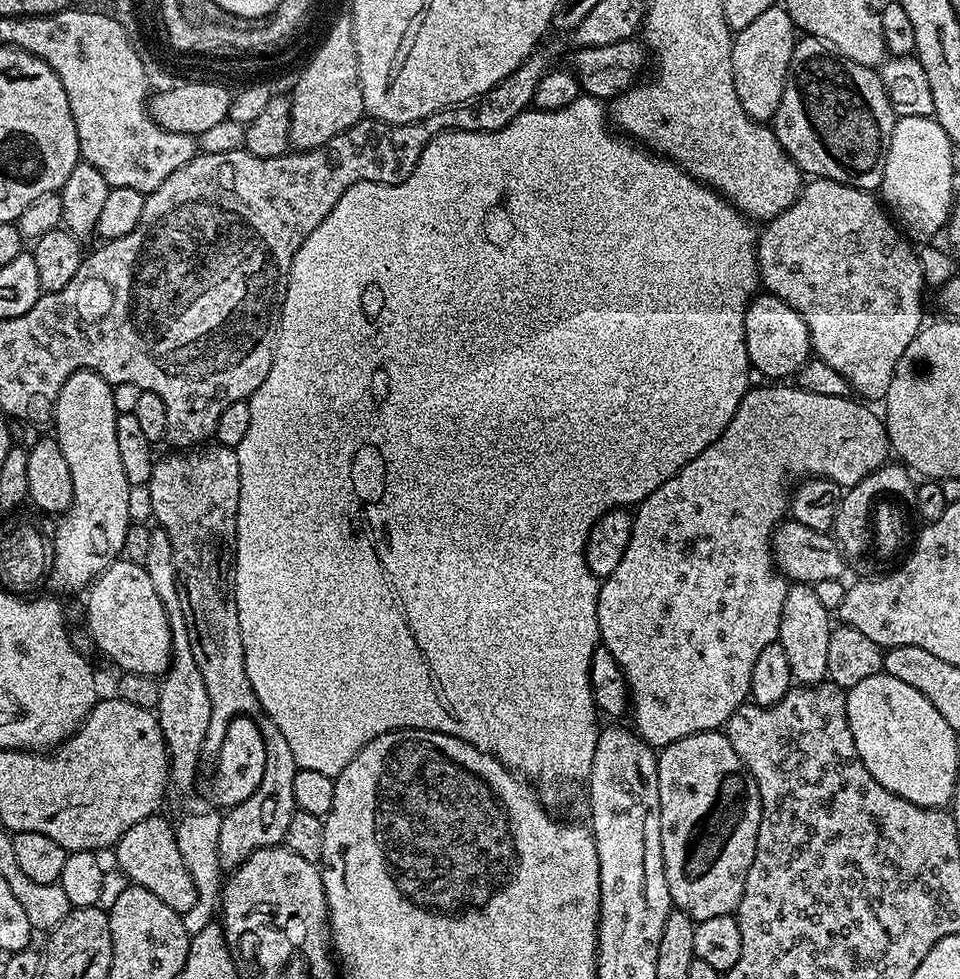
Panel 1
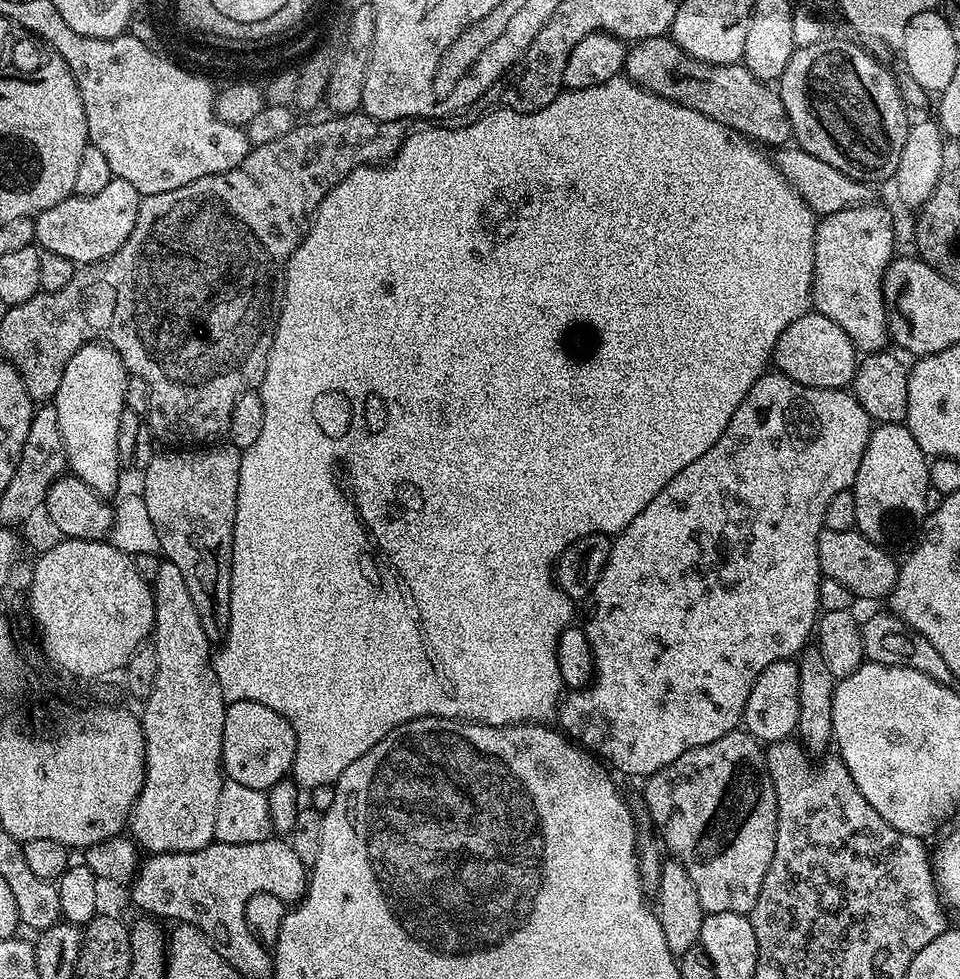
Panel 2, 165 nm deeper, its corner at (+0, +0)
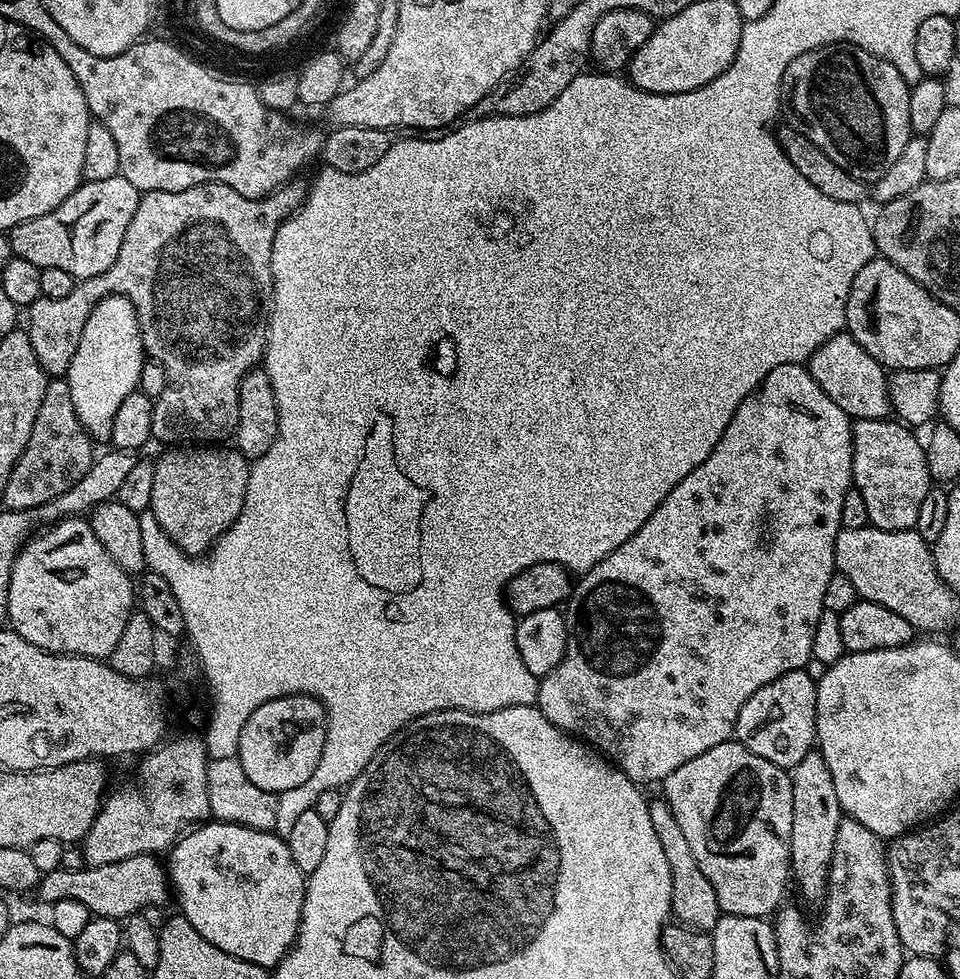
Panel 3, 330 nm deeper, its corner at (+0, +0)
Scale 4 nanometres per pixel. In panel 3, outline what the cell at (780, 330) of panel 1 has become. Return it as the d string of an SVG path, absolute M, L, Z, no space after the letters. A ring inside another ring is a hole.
M847 334L832 336L806 361L808 372L842 406L842 410L852 420L882 420L892 412L892 403L888 397L888 376L884 365L873 356L866 354L854 337Z

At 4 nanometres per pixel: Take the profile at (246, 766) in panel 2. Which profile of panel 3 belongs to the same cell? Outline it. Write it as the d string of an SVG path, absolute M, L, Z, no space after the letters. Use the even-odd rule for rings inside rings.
M283 696L282 698L274 698L268 700L264 704L257 704L249 711L246 722L242 726L242 730L238 733L237 742L234 744L235 755L241 762L242 768L246 772L250 782L264 791L270 791L275 794L285 792L286 790L294 790L294 786L302 786L302 782L306 782L306 778L310 778L310 774L314 774L314 766L318 766L318 758L322 758L322 746L326 742L326 730L328 729L328 721L324 714L324 707L320 700L315 700L313 696Z

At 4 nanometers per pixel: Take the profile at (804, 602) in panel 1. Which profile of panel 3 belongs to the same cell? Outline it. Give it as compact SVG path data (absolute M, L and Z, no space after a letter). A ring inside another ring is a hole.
M813 750L790 769L792 789L794 790L794 826L790 826L790 869L794 888L797 888L808 900L823 901L824 891L828 888L828 867L834 854L834 838L838 838L838 826L842 819L838 794L834 791L834 777L830 775L830 766L826 766L826 758L822 758L819 750Z

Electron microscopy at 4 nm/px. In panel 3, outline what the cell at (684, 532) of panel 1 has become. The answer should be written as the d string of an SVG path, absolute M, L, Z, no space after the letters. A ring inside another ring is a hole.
M804 364L774 366L763 382L740 403L738 410L734 410L734 418L730 418L730 426L722 430L722 438L718 438L718 446L714 446L710 458L706 458L702 466L690 470L690 474L662 498L658 510L654 510L654 514L650 514L650 518L646 518L646 522L642 522L638 531L622 542L618 550L595 561L589 567L592 569L581 580L575 581L564 612L568 631L566 654L556 669L539 681L536 704L540 712L555 728L595 748L640 786L655 780L656 783L663 782L678 770L678 766L690 762L690 758L698 758L698 754L706 754L706 750L713 746L733 739L738 714L749 698L762 690L762 686L774 682L774 678L809 667L814 626L818 626L818 618L825 612L822 593L836 571L834 542L841 530L842 498L846 498L851 487L852 420L842 406L814 382Z

